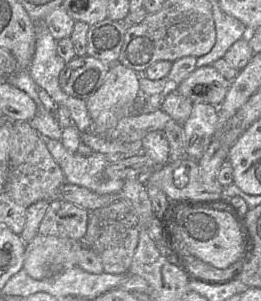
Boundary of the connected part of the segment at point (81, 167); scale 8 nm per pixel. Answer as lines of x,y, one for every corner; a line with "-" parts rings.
43,137
43,140
62,169
66,183
85,187
98,194
117,194
124,180
109,180
103,177
108,165
105,154
94,152
91,156
82,156
69,152
60,140

